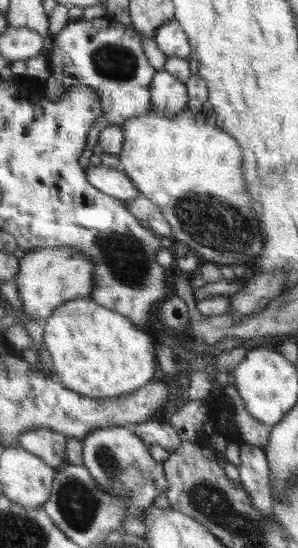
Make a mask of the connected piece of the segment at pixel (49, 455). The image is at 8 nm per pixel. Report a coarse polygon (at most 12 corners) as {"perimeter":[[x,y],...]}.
{"perimeter":[[54,430],[21,433],[19,445],[58,471],[67,438]]}

